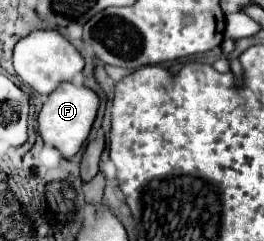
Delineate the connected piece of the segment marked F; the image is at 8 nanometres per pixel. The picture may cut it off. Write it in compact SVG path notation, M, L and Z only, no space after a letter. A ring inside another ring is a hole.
M65 81L47 97L47 101L41 107L37 117L39 133L43 141L57 147L63 153L63 157L73 157L87 141L91 125L97 117L97 109L99 109L99 95L93 89Z

